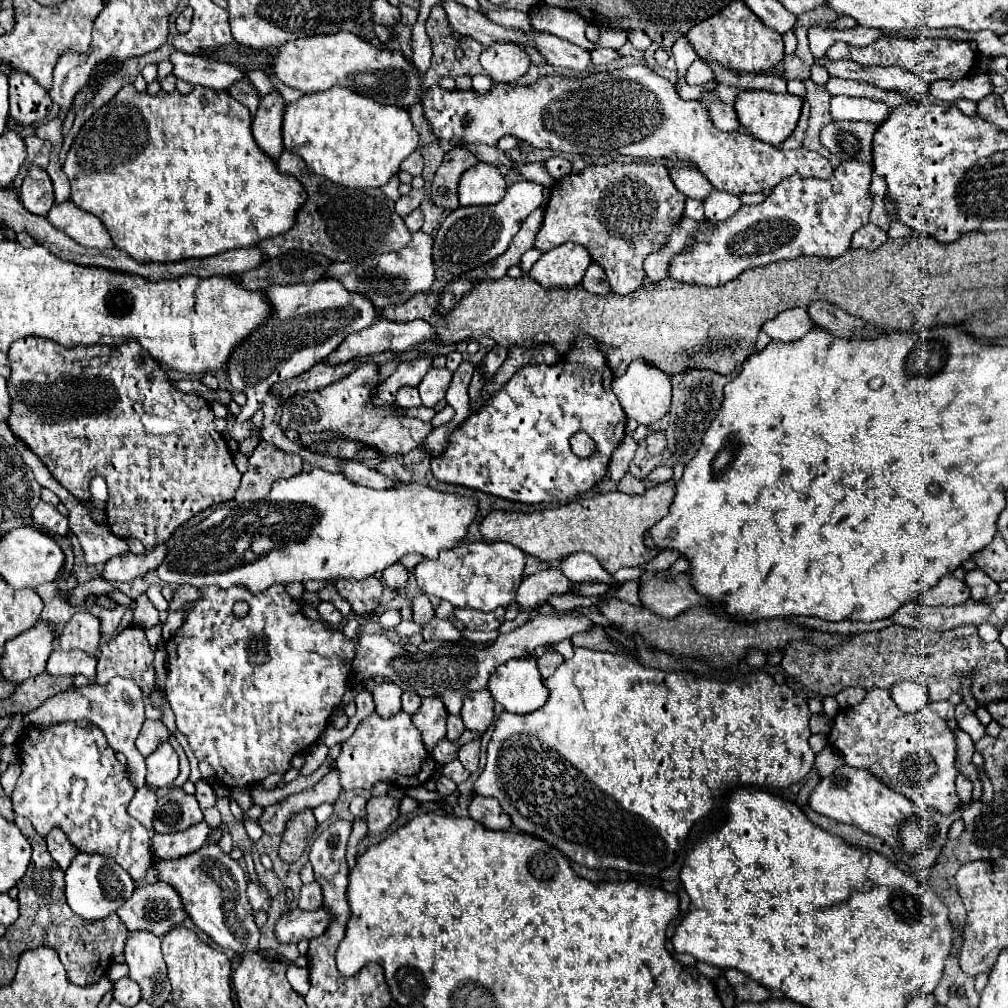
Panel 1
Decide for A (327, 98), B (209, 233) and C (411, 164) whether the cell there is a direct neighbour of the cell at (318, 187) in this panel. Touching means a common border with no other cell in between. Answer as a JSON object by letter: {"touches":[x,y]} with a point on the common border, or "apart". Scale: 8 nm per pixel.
{"A":{"touches":[326,177]},"B":{"touches":[296,210]},"C":"apart"}

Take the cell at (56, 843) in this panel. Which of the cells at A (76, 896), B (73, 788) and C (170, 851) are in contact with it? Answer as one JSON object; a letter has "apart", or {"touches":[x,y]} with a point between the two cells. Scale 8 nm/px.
{"A":{"touches":[71,861]},"B":{"touches":[66,837]},"C":"apart"}

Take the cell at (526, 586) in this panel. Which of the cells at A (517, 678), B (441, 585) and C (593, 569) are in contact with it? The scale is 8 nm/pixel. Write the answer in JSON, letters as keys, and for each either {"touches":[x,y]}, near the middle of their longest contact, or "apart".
{"A":"apart","B":{"touches":[518,588]},"C":{"touches":[563,573]}}

